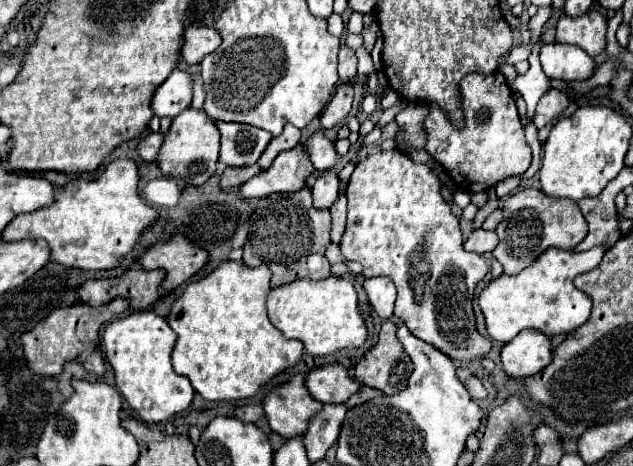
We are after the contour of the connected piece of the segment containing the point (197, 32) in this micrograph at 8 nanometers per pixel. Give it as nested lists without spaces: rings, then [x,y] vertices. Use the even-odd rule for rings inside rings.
[[[190,26],[184,32],[184,46],[182,46],[182,58],[188,64],[200,64],[204,56],[214,52],[222,44],[222,36],[216,28],[206,26]]]

